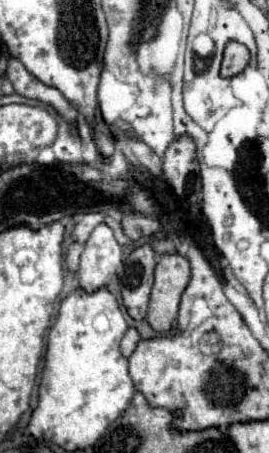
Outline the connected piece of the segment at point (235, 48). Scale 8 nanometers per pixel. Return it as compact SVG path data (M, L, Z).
M228 42L224 48L224 60L222 60L222 76L236 76L240 74L250 60L250 52L240 42Z

